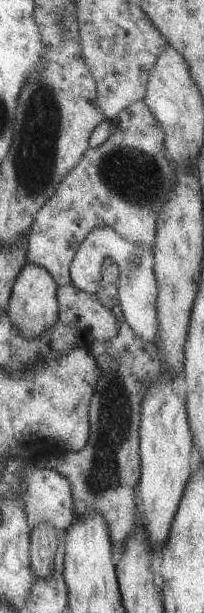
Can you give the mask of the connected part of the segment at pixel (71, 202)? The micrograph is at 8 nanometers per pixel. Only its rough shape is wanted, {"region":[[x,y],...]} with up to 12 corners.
{"region":[[144,100],[108,119],[35,213],[25,262],[60,287],[84,236],[151,250],[174,189]]}

